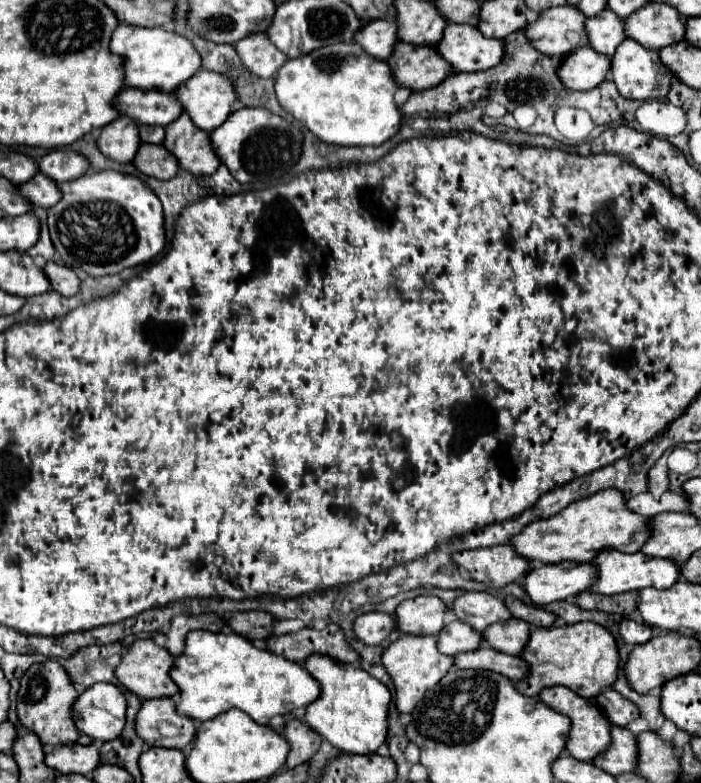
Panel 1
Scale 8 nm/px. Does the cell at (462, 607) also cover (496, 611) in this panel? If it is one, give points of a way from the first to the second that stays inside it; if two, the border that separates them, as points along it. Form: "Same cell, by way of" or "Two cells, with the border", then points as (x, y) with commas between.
Same cell, by way of (496, 606)

